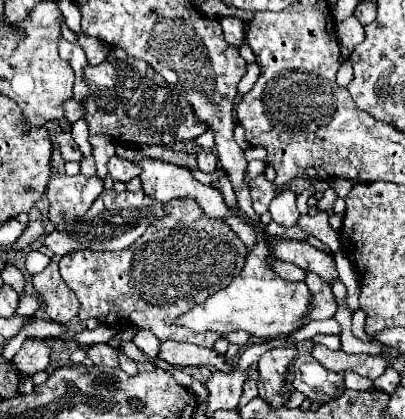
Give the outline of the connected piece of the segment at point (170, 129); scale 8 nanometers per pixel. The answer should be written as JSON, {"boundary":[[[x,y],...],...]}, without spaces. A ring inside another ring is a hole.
{"boundary":[[[111,59],[99,65],[85,65],[83,81],[89,87],[85,101],[69,97],[65,101],[65,119],[75,123],[85,117],[89,133],[111,135],[117,143],[139,143],[139,145],[167,145],[175,147],[203,135],[209,127],[201,123],[181,95],[181,89],[165,83],[153,67],[141,59]]]}

